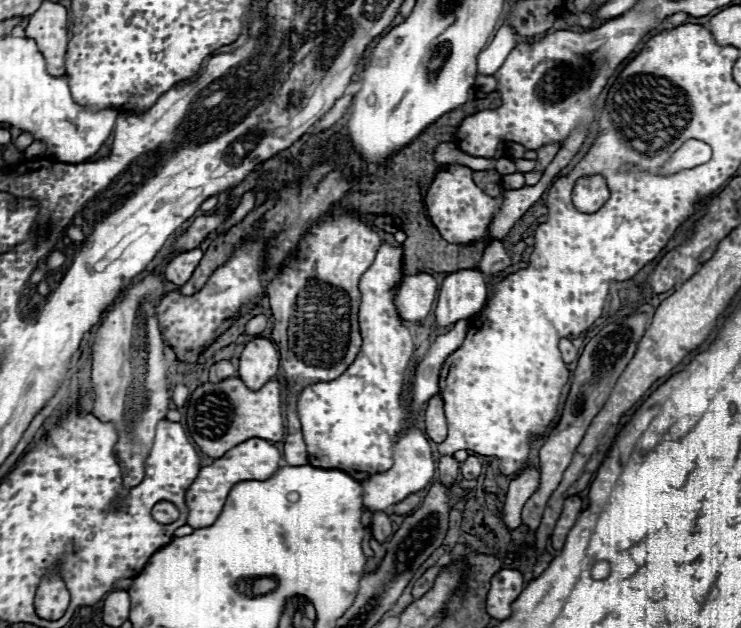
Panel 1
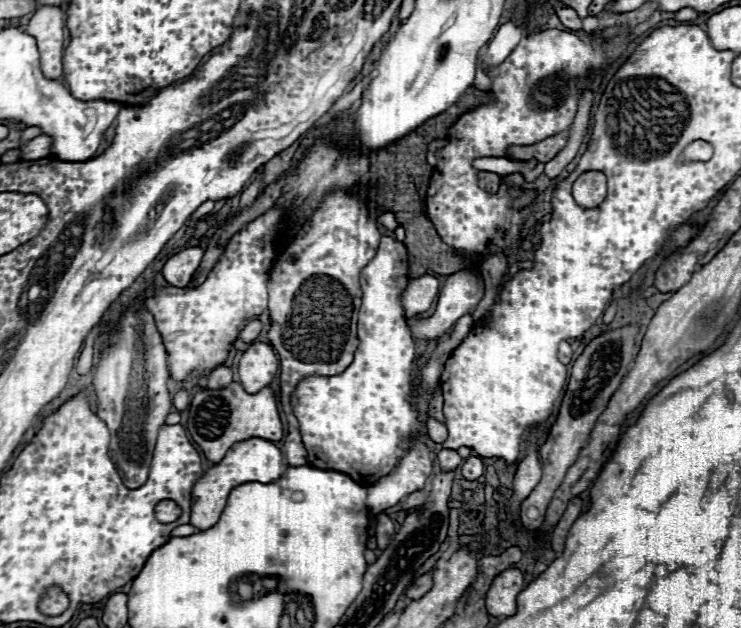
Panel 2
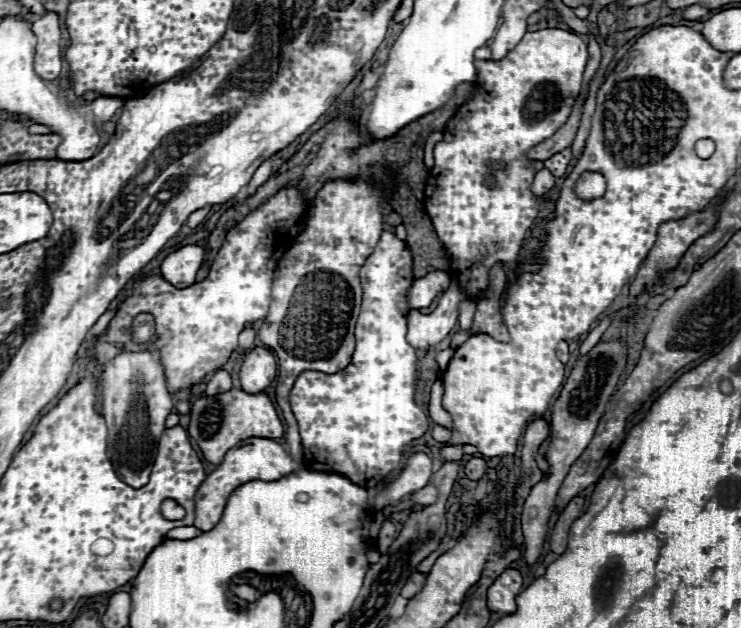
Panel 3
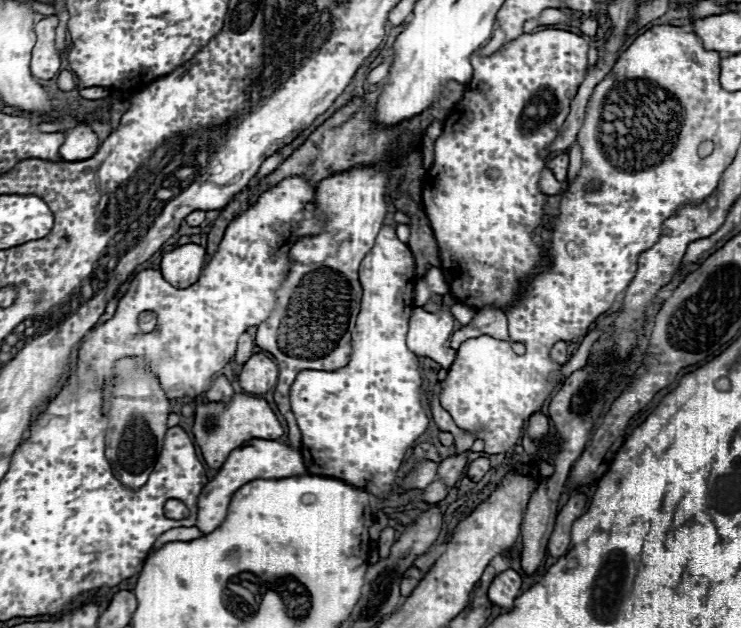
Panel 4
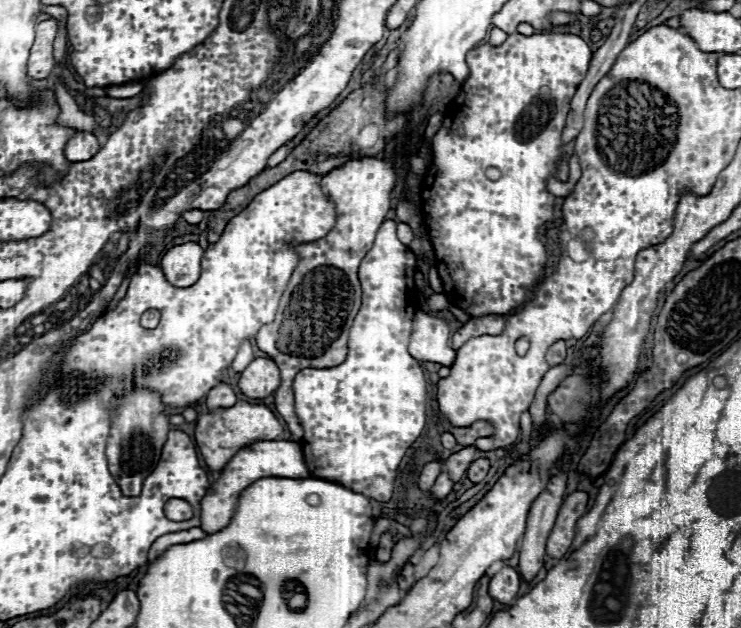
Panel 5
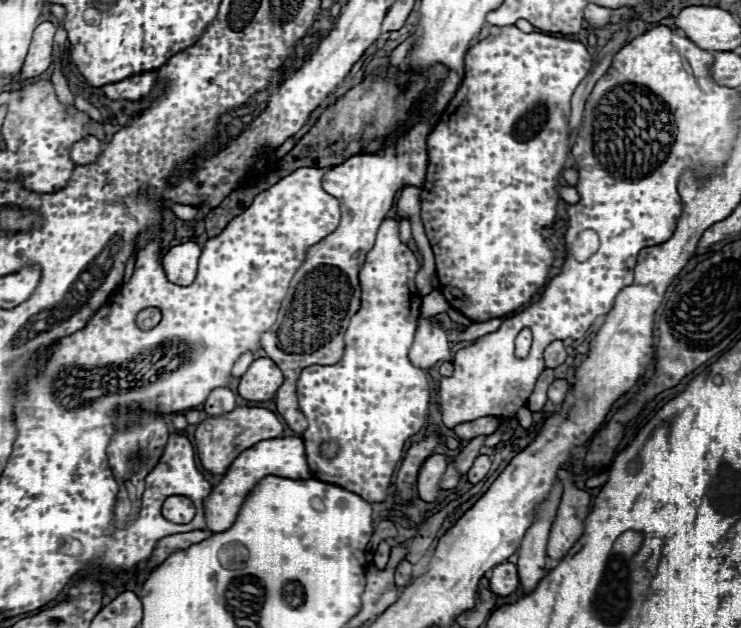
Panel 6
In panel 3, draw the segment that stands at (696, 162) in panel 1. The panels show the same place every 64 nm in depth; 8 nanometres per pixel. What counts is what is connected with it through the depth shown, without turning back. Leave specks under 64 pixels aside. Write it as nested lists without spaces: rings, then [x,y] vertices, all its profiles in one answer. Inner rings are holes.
[[[698,140],[698,142],[694,144],[694,152],[696,152],[696,156],[700,156],[700,158],[710,158],[710,156],[714,154],[714,144],[712,144],[712,140]]]

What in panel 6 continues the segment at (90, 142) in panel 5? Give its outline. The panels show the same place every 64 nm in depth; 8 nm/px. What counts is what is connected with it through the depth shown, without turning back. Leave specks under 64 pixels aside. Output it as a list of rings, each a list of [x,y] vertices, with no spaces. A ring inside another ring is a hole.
[[[84,136],[82,140],[78,140],[76,144],[72,144],[70,148],[70,158],[76,164],[90,164],[98,158],[98,154],[102,152],[100,140],[94,136]]]

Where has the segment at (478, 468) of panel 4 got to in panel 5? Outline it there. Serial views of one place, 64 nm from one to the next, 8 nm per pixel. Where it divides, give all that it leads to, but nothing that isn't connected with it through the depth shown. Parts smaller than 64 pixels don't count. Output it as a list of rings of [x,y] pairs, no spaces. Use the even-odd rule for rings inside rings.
[[[478,458],[478,460],[474,460],[472,464],[470,464],[470,468],[468,468],[468,478],[476,484],[476,482],[480,482],[480,480],[484,480],[484,476],[488,474],[488,468],[490,468],[490,462],[488,462],[488,458]]]

